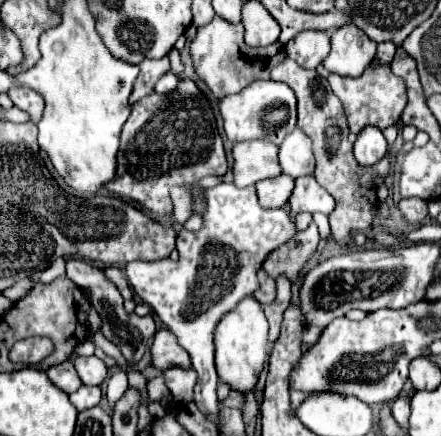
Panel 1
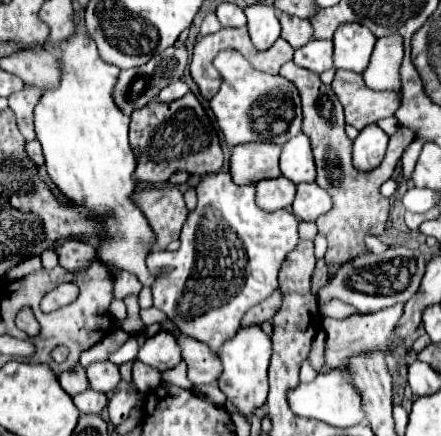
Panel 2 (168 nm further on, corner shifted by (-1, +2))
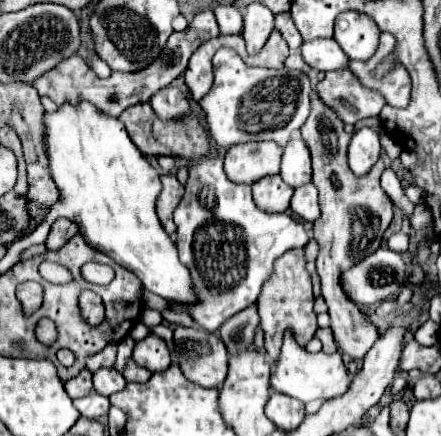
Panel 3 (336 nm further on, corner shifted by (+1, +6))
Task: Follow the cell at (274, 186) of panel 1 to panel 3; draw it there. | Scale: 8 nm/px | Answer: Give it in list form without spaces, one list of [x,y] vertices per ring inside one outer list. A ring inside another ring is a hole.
[[[265,176],[253,184],[253,200],[265,212],[289,210],[293,188],[283,182],[281,176]]]

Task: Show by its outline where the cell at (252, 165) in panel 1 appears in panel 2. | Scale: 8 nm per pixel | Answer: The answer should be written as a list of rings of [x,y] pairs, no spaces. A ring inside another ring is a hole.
[[[253,142],[233,148],[231,176],[235,184],[257,184],[265,178],[279,178],[281,148],[271,142]]]

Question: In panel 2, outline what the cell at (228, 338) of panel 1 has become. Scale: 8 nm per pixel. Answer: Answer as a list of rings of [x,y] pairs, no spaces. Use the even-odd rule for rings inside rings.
[[[261,326],[239,328],[235,338],[227,340],[219,350],[223,362],[223,374],[219,378],[219,388],[227,396],[227,402],[243,416],[251,416],[267,400],[267,368],[271,358],[271,338],[261,330]]]

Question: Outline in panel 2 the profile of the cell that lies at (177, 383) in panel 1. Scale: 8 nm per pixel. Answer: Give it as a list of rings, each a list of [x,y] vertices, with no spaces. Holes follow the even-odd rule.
[[[179,336],[177,338],[179,346],[181,346],[181,354],[189,366],[189,380],[199,386],[199,384],[211,384],[217,382],[223,366],[221,360],[215,352],[209,350],[209,346],[205,346],[203,342],[195,340],[195,338],[187,338],[187,336]]]

